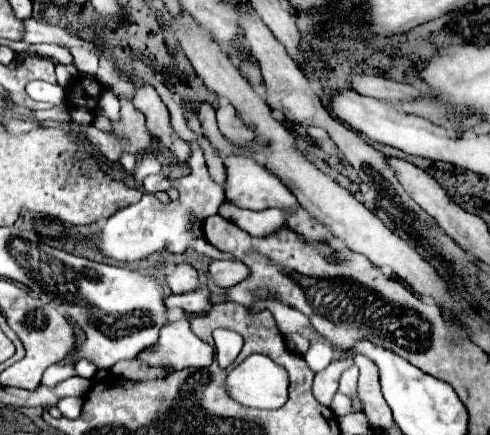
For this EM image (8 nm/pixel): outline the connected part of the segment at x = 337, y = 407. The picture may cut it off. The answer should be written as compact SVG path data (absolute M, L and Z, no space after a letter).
M335 395L330 403L330 409L336 413L336 417L344 417L352 413L352 401L345 395Z

